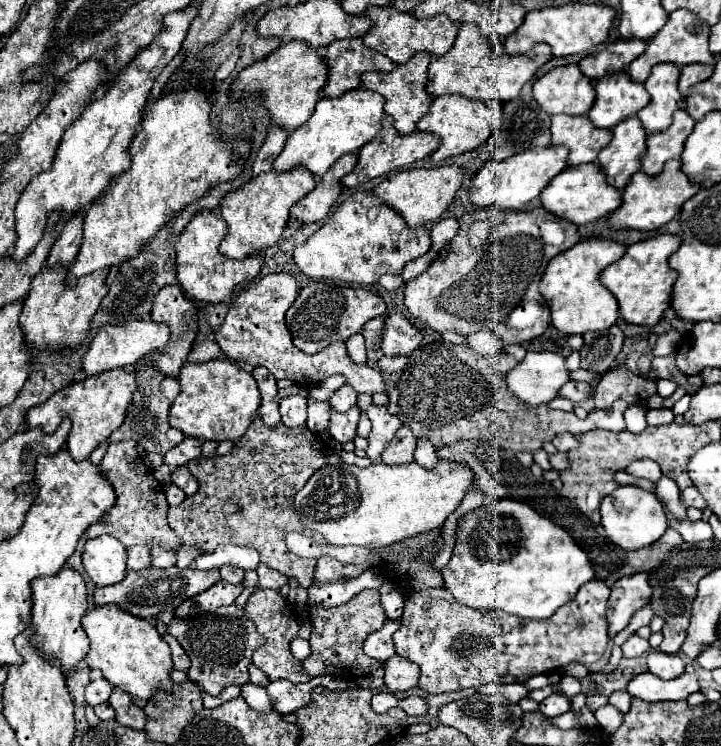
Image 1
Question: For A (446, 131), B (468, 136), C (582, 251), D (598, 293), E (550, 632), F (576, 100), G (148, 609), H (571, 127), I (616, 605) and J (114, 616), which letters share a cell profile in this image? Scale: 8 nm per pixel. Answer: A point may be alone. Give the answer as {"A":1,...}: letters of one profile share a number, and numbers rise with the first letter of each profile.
{"A":1,"B":1,"C":2,"D":2,"E":3,"F":4,"G":5,"H":6,"I":7,"J":8}

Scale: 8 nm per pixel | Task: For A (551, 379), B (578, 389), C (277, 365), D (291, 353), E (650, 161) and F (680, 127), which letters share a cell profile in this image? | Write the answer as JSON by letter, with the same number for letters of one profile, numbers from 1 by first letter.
{"A":1,"B":2,"C":3,"D":3,"E":4,"F":4}

